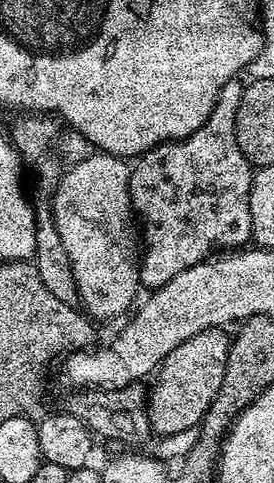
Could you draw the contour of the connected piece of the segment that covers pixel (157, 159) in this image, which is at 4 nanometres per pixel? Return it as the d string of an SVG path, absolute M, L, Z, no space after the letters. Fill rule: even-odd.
M239 78L226 81L226 85L222 85L222 93L218 93L218 101L214 105L214 109L210 113L210 117L202 124L197 131L190 133L187 139L179 141L169 141L160 143L157 147L151 147L145 151L143 155L135 160L134 166L130 171L130 197L132 198L132 210L138 216L139 226L142 228L142 258L140 260L140 281L145 288L155 289L166 285L166 281L170 281L178 273L182 273L186 269L190 269L194 265L204 262L219 247L228 247L224 249L240 249L245 246L246 241L249 242L253 238L251 225L251 209L250 209L250 193L254 174L252 164L246 161L246 157L242 153L242 149L238 149L238 141L232 143L234 147L230 147L234 151L234 155L230 155L230 163L224 165L222 169L216 169L216 155L218 155L218 145L224 145L226 141L226 127L230 125L230 135L236 135L236 114L238 113L238 105L242 101L242 93L245 84ZM198 169L206 169L206 173L210 173L212 169L216 169L216 175L212 175L212 181L204 181L204 189L194 193L194 171ZM182 185L188 185L190 201L186 211L178 211L178 215L174 217L174 187L176 191L182 193Z

